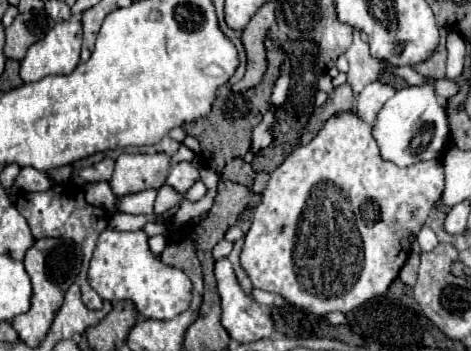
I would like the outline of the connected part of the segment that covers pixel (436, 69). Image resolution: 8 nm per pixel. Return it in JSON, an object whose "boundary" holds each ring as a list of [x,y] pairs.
{"boundary":[[[439,46],[439,54],[435,52],[425,64],[419,64],[415,70],[423,76],[433,76],[433,78],[443,78],[445,74],[445,58],[447,58],[447,52],[445,52],[445,46]]]}

